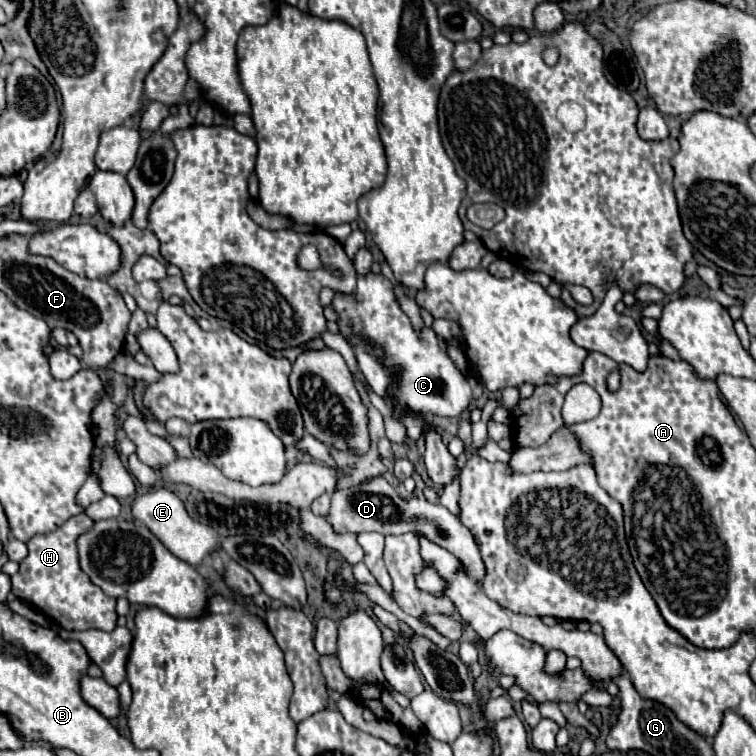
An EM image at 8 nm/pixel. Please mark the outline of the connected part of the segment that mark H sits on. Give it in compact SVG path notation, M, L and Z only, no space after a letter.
M82 512L68 518L58 530L46 536L36 536L28 542L28 556L20 560L20 570L12 576L12 592L24 604L42 612L48 620L66 630L90 630L98 628L112 632L116 628L116 600L92 584L88 574L82 572L78 562L78 536L90 532L94 522Z

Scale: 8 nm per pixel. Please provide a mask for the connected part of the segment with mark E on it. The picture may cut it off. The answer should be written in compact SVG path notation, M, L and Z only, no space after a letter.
M166 488L144 492L144 494L136 496L132 500L132 516L136 520L140 520L174 556L178 556L180 560L184 560L192 566L198 566L204 560L204 556L208 556L212 550L220 548L220 536L216 534L216 530L196 522L186 512L184 502Z

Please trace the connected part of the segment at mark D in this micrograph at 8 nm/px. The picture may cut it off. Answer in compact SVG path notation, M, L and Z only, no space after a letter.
M382 476L372 478L360 486L352 486L346 490L336 490L332 494L332 506L328 514L328 522L336 532L380 532L380 534L406 534L414 532L430 542L446 548L454 554L462 564L468 566L472 578L480 582L484 576L484 564L480 562L480 550L476 550L476 542L468 528L442 504L430 504L424 498L402 498L392 484L388 484Z

